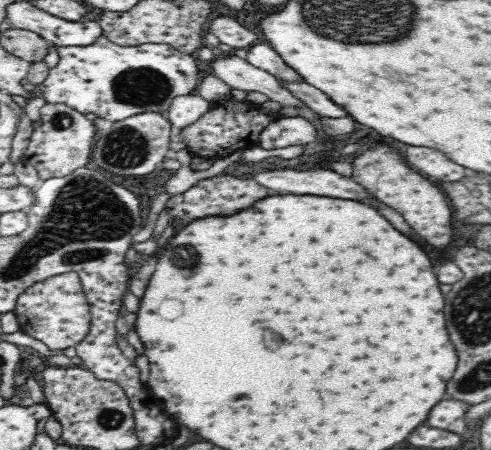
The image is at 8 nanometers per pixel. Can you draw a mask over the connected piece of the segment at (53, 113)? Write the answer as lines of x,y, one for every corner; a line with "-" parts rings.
45,103
39,119
33,122
33,135
29,140
24,165
37,169
42,182
51,177
65,177
89,163
97,138
96,131
93,120
87,119
83,113
67,105

